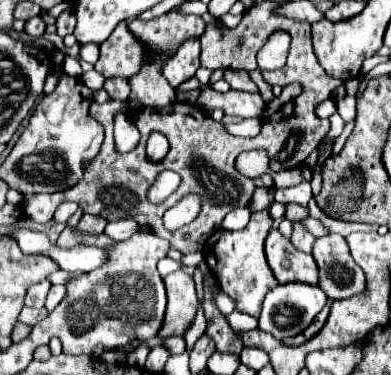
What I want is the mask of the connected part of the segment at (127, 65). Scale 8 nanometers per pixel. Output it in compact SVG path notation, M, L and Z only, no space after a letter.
M126 23L118 25L114 33L100 45L100 59L94 65L104 77L130 77L146 61L146 49L134 41Z

